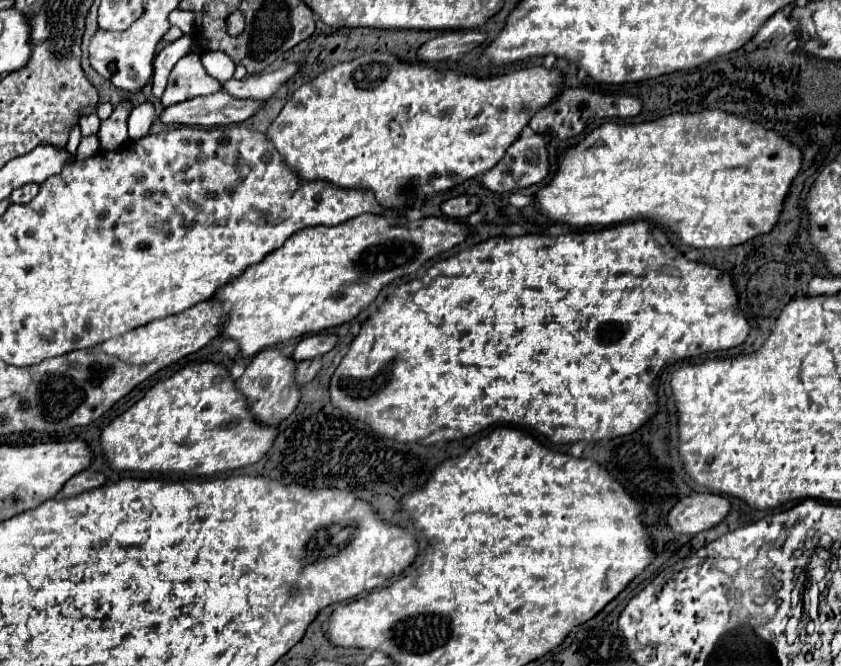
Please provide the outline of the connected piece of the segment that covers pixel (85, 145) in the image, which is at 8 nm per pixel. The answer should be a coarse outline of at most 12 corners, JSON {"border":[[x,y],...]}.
{"border":[[96,134],[83,137],[76,161],[85,160],[100,150]]}

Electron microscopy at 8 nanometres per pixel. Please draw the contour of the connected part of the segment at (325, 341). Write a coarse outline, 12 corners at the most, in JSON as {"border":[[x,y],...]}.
{"border":[[334,334],[302,338],[290,358],[302,362],[332,350]]}

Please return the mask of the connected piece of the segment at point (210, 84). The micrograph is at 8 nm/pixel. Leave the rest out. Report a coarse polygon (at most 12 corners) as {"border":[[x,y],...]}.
{"border":[[200,56],[174,66],[162,104],[170,106],[220,90]]}

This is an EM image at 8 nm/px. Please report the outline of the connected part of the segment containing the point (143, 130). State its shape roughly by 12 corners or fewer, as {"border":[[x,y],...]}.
{"border":[[142,102],[128,120],[128,138],[140,140],[156,118],[152,102]]}

